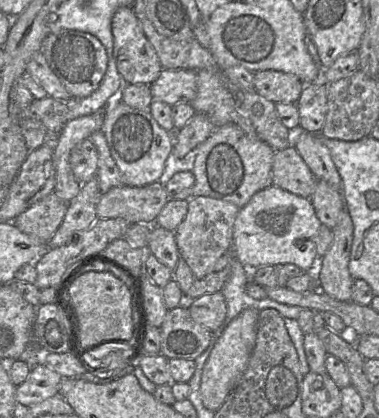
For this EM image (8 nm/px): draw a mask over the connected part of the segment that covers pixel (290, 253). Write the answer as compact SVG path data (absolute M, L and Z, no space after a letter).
M272 184L258 191L244 207L239 209L233 229L233 257L249 270L290 263L307 272L313 263L314 267L320 266L321 261L316 250L316 236L321 224L310 198L295 195Z

